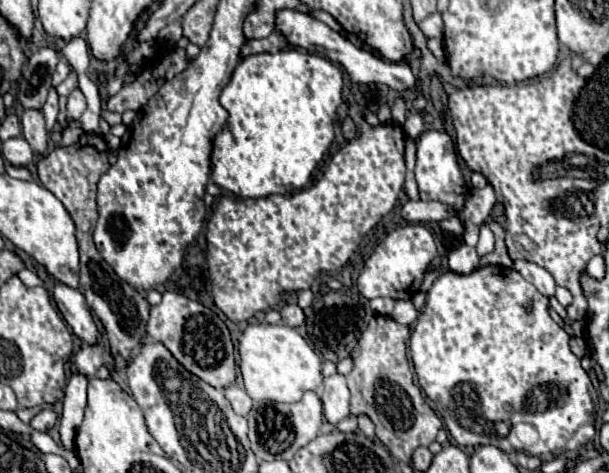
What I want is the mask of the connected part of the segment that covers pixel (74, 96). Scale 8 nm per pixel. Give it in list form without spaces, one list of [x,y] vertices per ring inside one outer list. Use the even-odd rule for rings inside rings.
[[[74,90],[68,96],[68,118],[78,120],[84,110],[86,110],[86,98],[84,98],[84,94],[80,90]]]

